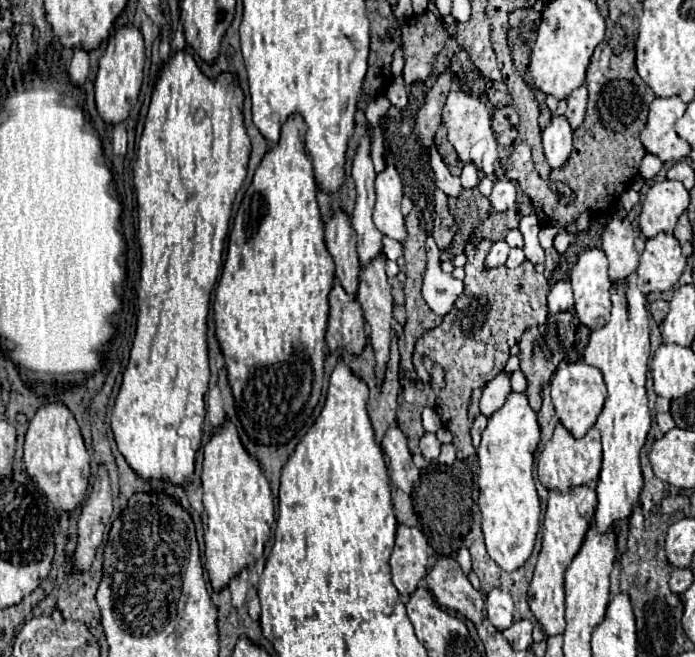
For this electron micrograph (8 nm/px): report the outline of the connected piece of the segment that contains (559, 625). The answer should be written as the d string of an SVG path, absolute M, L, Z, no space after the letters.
M588 485L572 487L568 493L552 491L544 515L544 531L542 531L542 551L536 561L536 569L528 587L528 607L542 625L544 637L562 635L564 633L564 571L580 551L586 531L592 525L592 517L596 511L596 491Z

